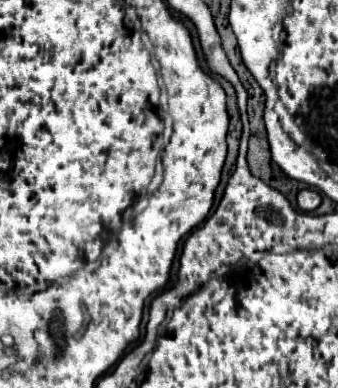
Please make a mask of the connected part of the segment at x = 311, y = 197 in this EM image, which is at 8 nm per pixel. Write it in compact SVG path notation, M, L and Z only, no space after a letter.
M304 188L298 192L298 208L300 210L306 210L306 212L312 212L320 206L322 202L322 196L316 192L316 190L310 190L310 188Z

